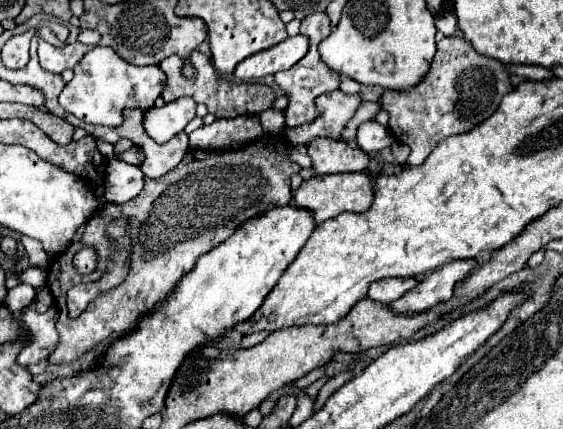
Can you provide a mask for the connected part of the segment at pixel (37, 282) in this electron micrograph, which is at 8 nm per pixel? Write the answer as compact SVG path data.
M28 268L20 275L20 284L28 283L34 288L40 288L47 283L47 272L40 268Z

